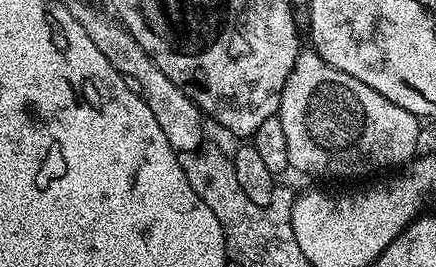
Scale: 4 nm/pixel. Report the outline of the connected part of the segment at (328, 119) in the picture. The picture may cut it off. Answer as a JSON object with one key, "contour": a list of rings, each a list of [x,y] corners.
{"contour":[[[310,47],[304,48],[300,52],[299,58],[293,63],[293,69],[289,75],[289,79],[281,91],[281,103],[279,104],[277,115],[281,119],[281,127],[285,131],[285,140],[287,140],[289,146],[290,168],[292,170],[296,169],[299,173],[308,173],[311,177],[363,177],[366,173],[375,173],[378,169],[389,168],[390,165],[403,167],[416,156],[417,150],[415,148],[419,145],[420,118],[414,117],[412,113],[407,111],[405,107],[401,107],[399,103],[389,103],[389,99],[385,99],[385,95],[373,91],[373,87],[361,83],[359,77],[345,75],[345,71],[337,71],[337,67],[325,63],[325,59],[321,59],[321,55],[317,55],[314,49]]]}

